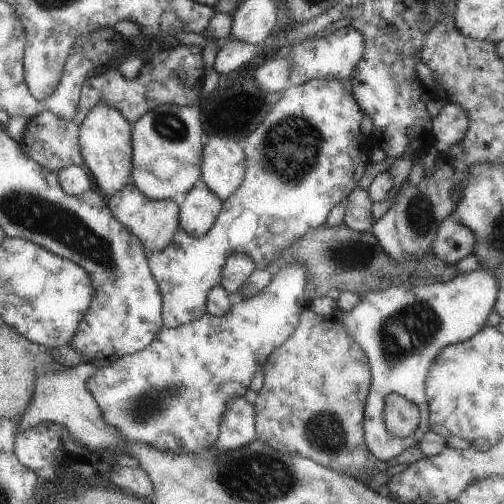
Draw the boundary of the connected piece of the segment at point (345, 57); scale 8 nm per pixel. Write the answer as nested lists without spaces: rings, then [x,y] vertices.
[[[342,27],[323,38],[306,39],[298,43],[287,57],[291,58],[289,84],[301,85],[314,77],[332,77],[340,79],[340,82],[343,82],[351,90],[352,71],[363,55],[363,42],[364,39],[360,31],[352,27]]]

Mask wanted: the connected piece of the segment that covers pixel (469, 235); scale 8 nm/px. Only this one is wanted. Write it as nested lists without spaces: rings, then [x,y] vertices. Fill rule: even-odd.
[[[448,215],[440,221],[436,238],[432,243],[432,254],[449,265],[458,263],[473,254],[475,238],[473,232],[461,225],[455,215]]]

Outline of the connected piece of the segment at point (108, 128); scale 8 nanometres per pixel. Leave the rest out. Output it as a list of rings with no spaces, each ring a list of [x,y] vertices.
[[[99,103],[92,107],[87,117],[79,123],[79,148],[85,168],[92,174],[98,188],[107,196],[114,196],[124,189],[128,183],[132,183],[133,158],[131,149],[131,124],[118,110]]]

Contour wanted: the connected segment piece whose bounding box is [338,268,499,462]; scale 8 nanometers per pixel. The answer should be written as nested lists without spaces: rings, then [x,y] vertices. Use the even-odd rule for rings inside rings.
[[[478,268],[467,273],[458,273],[449,281],[428,283],[427,286],[402,284],[402,286],[394,285],[379,291],[368,291],[360,295],[360,302],[352,310],[338,313],[339,320],[345,326],[347,333],[353,337],[360,348],[364,349],[370,365],[371,379],[364,403],[362,428],[365,445],[378,460],[388,462],[407,448],[416,447],[421,436],[430,430],[425,380],[431,364],[437,359],[442,349],[446,349],[448,345],[467,341],[483,329],[488,315],[493,311],[498,283],[497,277],[491,271]],[[388,394],[398,394],[418,407],[419,423],[410,436],[397,437],[386,429],[382,413],[385,407],[384,400]]]

